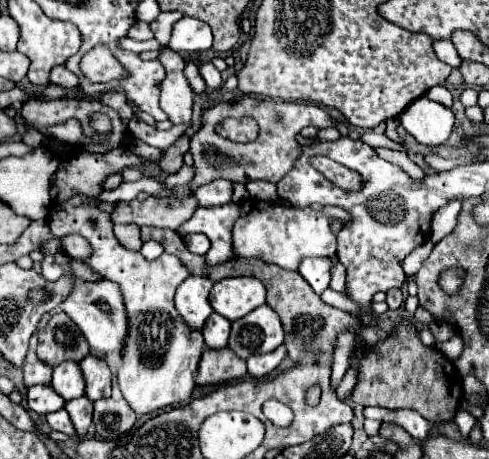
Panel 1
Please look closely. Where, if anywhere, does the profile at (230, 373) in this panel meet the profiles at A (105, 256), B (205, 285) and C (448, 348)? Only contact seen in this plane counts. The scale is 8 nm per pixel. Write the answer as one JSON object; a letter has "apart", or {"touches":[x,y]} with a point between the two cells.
{"A":{"touches":[200,360]},"B":"apart","C":"apart"}

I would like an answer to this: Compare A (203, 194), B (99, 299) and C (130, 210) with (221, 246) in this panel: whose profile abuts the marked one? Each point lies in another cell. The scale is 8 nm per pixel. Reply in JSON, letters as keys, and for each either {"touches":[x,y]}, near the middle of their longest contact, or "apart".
{"A":{"touches":[214,206]},"B":"apart","C":{"touches":[187,219]}}

